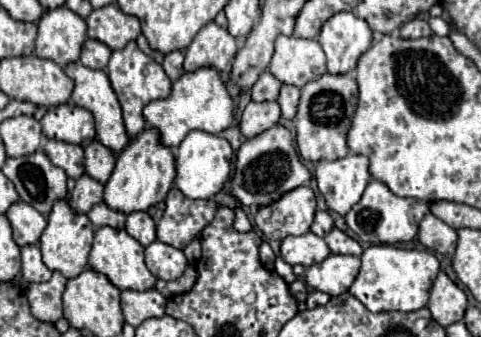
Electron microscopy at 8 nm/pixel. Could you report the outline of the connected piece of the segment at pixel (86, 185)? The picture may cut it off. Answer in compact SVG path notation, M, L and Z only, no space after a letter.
M80 176L76 180L76 188L68 194L68 204L76 214L86 214L92 206L102 202L104 186L90 176Z

